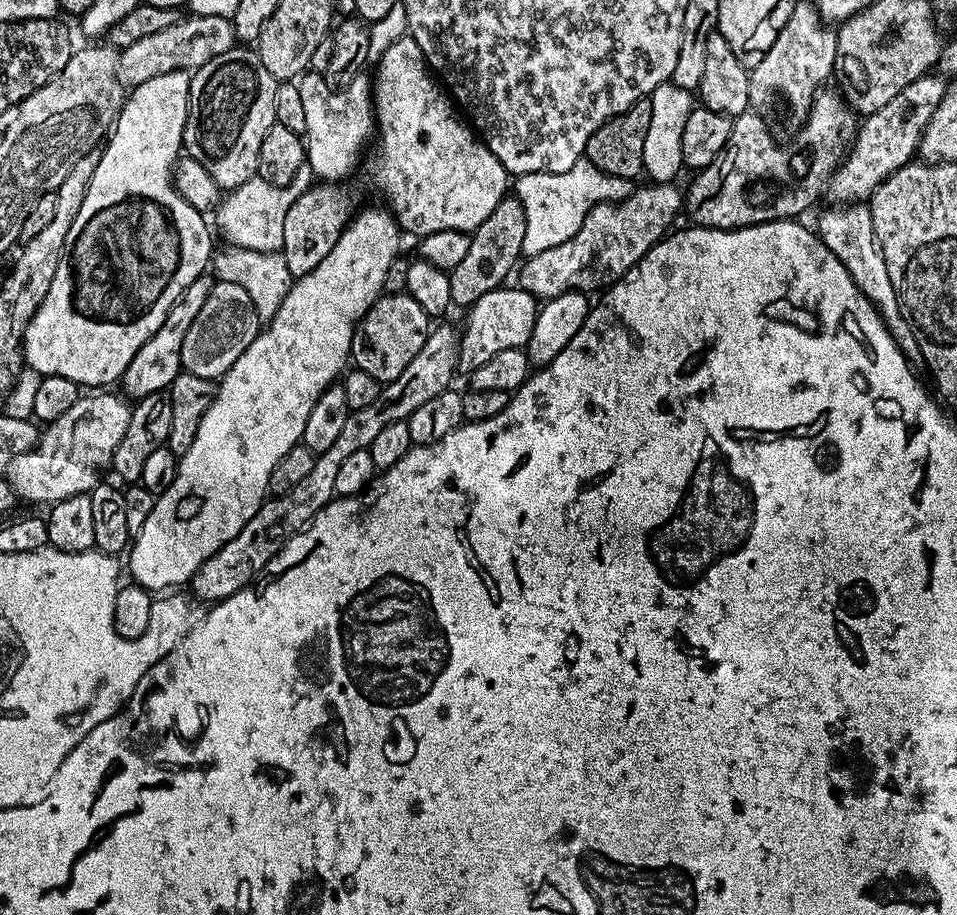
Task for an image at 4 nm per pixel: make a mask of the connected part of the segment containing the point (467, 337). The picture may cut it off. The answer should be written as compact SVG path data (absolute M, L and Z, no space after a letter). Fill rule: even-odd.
M501 286L490 290L490 294L482 294L478 302L467 309L468 317L464 320L464 328L460 332L459 367L471 370L482 366L494 354L511 348L524 348L530 334L534 330L538 301L526 289L519 286Z

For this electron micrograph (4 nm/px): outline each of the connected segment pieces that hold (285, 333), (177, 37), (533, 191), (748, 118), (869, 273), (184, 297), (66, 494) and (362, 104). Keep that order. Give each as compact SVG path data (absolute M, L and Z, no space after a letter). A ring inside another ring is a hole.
M381 206L381 208L368 208L365 212L359 212L357 211L349 219L347 226L344 227L338 238L338 242L334 242L334 250L330 250L330 254L326 254L326 258L322 258L322 262L318 262L318 266L314 266L314 270L310 270L310 274L293 279L291 290L286 294L286 298L282 298L282 306L278 306L278 314L274 314L274 318L261 327L254 342L250 342L250 346L246 346L246 350L242 350L238 362L234 362L234 366L230 366L230 370L226 370L226 374L220 377L214 398L210 402L206 414L202 414L202 422L198 422L198 434L194 434L194 443L190 446L190 450L186 450L184 456L179 457L174 482L170 482L168 489L157 496L154 510L150 510L150 518L146 518L142 530L135 532L134 539L131 541L130 551L127 553L129 556L126 572L127 575L128 572L132 575L129 577L140 587L149 590L157 590L156 588L176 590L179 589L176 588L179 584L187 585L191 581L192 575L202 566L202 562L206 562L206 558L210 558L218 550L222 550L222 546L226 546L226 542L230 542L230 538L234 538L234 534L238 534L242 530L242 526L246 526L246 522L250 522L250 518L254 518L254 514L266 499L270 470L274 470L274 466L278 466L278 461L296 444L303 441L306 418L310 418L310 410L313 408L314 402L318 402L318 398L323 392L332 384L337 383L338 377L345 371L352 355L352 339L356 333L356 325L360 323L362 317L370 310L370 306L374 306L376 299L384 292L386 270L390 270L390 262L394 262L401 255L400 236L402 237L402 229L396 223L396 218L391 211L387 207Z
M185 15L174 26L166 26L166 30L157 30L147 38L138 38L138 42L130 42L120 53L116 77L125 86L135 86L142 82L150 82L158 74L170 72L191 73L197 68L206 66L210 58L218 58L218 54L226 54L226 50L237 47L238 41L232 21L227 16Z
M586 158L574 162L570 170L562 170L562 174L535 172L515 177L514 196L524 211L523 255L529 257L550 250L550 246L562 246L566 238L578 234L578 226L582 226L593 206L624 200L632 193L633 187L633 181L606 174Z
M820 90L816 93L815 100L812 101L812 110L808 115L808 122L800 129L799 132L795 133L794 140L797 140L796 148L783 148L777 137L774 135L771 128L768 127L767 122L761 118L757 112L746 111L742 115L735 117L732 121L732 133L728 139L728 144L723 150L720 151L720 156L713 164L706 166L705 168L699 169L695 173L696 176L692 180L692 185L689 186L688 192L686 188L686 216L688 216L693 225L702 228L745 228L746 226L754 226L755 224L765 224L771 220L790 220L793 218L803 217L803 212L815 202L816 199L821 195L825 195L828 187L829 180L832 179L833 172L840 167L845 156L848 155L848 150L852 146L853 140L856 139L856 129L858 127L858 116L857 113L853 112L849 108L848 103L843 100L843 97L838 95L835 91L824 92L828 90Z
M848 202L843 206L836 206L833 212L822 213L818 235L821 242L838 258L838 262L842 262L842 266L846 266L846 270L850 274L850 278L854 278L858 290L862 290L862 294L866 294L870 303L880 311L880 317L884 319L884 324L896 340L896 345L904 351L906 359L910 362L919 361L920 351L916 341L916 332L902 314L898 294L894 294L894 282L890 282L890 274L886 271L886 262L882 258L882 250L876 241L874 222L868 204Z
M205 274L194 278L194 282L190 282L190 286L182 290L174 306L170 306L166 314L166 322L162 322L162 326L158 326L158 330L145 342L142 350L138 350L134 358L130 358L130 366L126 366L122 377L122 385L124 384L122 392L125 397L138 401L146 398L146 394L158 394L172 387L174 378L182 370L180 355L182 341L186 338L186 330L190 330L190 322L198 318L198 310L202 310L202 305L206 302L206 294L210 294L213 283L213 277Z
M112 390L81 395L80 400L74 402L66 414L62 414L62 418L41 431L34 447L26 450L26 454L14 457L6 473L8 484L21 501L29 500L32 504L46 504L45 506L53 506L60 500L91 492L105 479L104 471L107 473L111 469L114 450L118 450L118 442L122 442L122 434L126 434L126 426L130 426L131 413L129 401L123 395L115 396Z
M308 70L298 80L298 94L302 94L306 113L306 160L316 170L329 168L332 172L348 172L359 162L360 151L367 144L369 147L374 136L372 85L369 77L356 76L341 92L331 92L323 79L321 73Z

